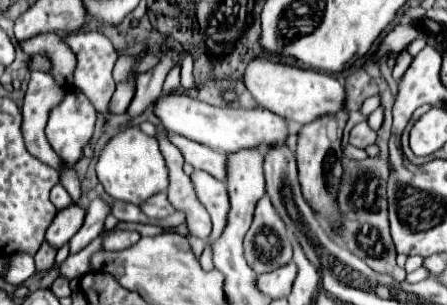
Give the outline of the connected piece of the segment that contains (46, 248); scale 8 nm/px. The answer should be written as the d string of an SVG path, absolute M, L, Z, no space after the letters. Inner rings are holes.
M43 241L39 253L35 255L35 265L37 265L37 271L47 271L53 267L55 263L55 255L57 255L57 249L51 247L47 241Z

